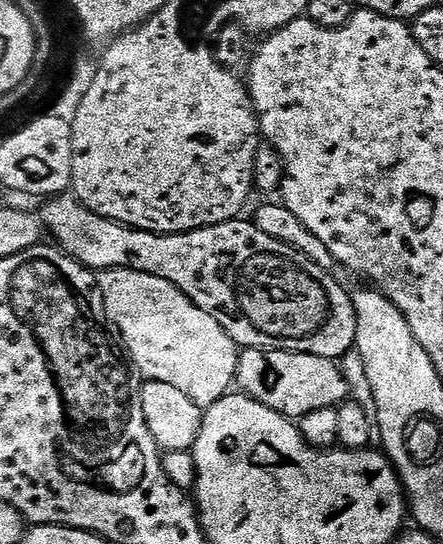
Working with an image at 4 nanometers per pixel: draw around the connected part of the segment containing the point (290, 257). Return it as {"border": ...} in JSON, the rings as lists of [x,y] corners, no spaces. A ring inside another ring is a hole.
{"border":[[[61,194],[53,196],[47,201],[48,204],[42,211],[42,219],[44,227],[49,237],[53,236],[55,243],[59,245],[63,251],[79,262],[85,264],[93,270],[103,270],[106,268],[133,268],[139,272],[146,274],[154,274],[160,278],[166,278],[172,284],[178,286],[185,294],[187,294],[196,305],[202,310],[206,310],[206,314],[210,314],[210,318],[214,318],[226,330],[226,334],[230,334],[230,338],[241,349],[245,348],[285,348],[288,352],[305,352],[306,354],[314,354],[322,358],[330,358],[339,361],[347,352],[353,351],[356,343],[356,311],[352,305],[352,297],[349,289],[344,289],[326,269],[314,261],[308,260],[308,256],[304,252],[299,252],[296,248],[291,248],[288,240],[279,240],[270,234],[266,234],[261,228],[256,227],[255,223],[244,221],[244,218],[227,220],[225,224],[215,224],[209,228],[199,228],[193,232],[174,232],[165,234],[163,232],[143,232],[137,228],[127,228],[125,224],[119,224],[117,220],[107,220],[105,216],[94,214],[92,209],[86,207],[76,199],[72,194]]]}

